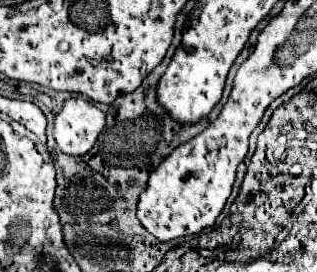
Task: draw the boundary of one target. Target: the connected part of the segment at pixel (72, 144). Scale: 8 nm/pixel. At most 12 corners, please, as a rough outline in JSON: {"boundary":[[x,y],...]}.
{"boundary":[[67,99],[55,117],[57,147],[83,157],[105,127],[91,101]]}

